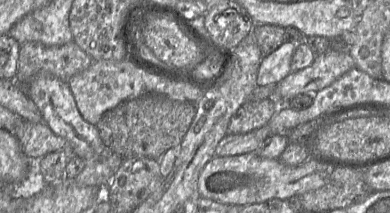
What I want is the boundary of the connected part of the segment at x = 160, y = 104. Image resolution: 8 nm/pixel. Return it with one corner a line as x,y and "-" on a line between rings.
144,94
121,102
105,112
97,123
106,147
124,158
160,159
170,148
180,144
196,114
196,103
172,100
158,94

